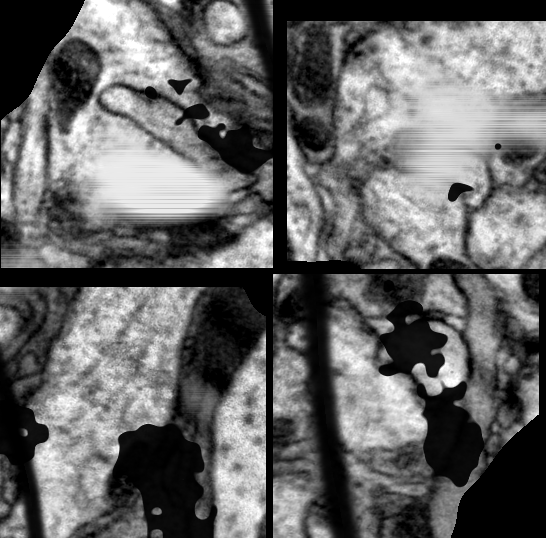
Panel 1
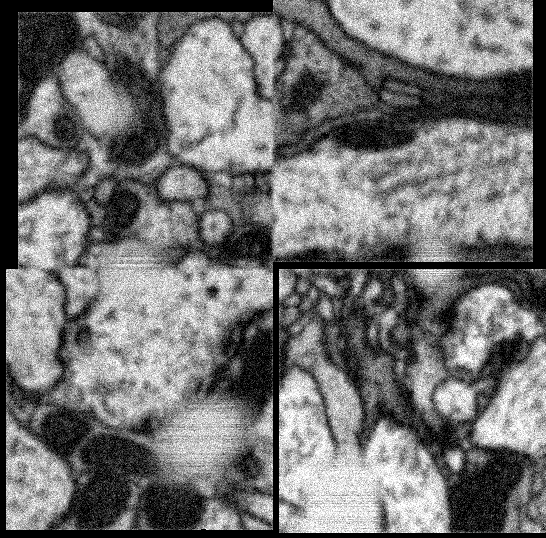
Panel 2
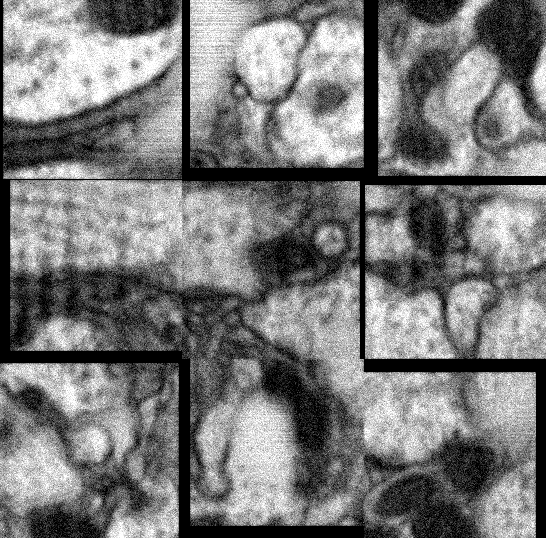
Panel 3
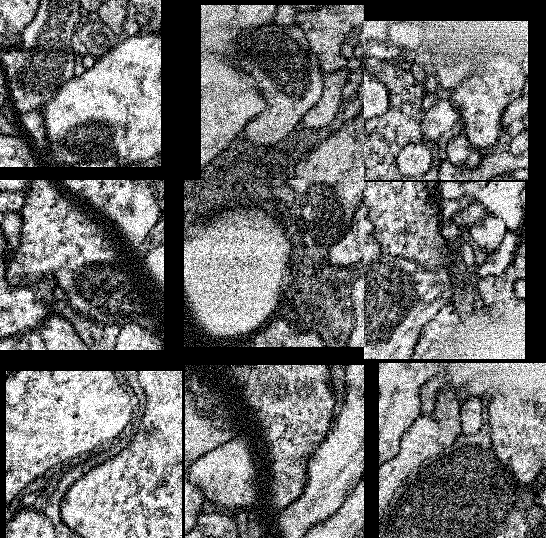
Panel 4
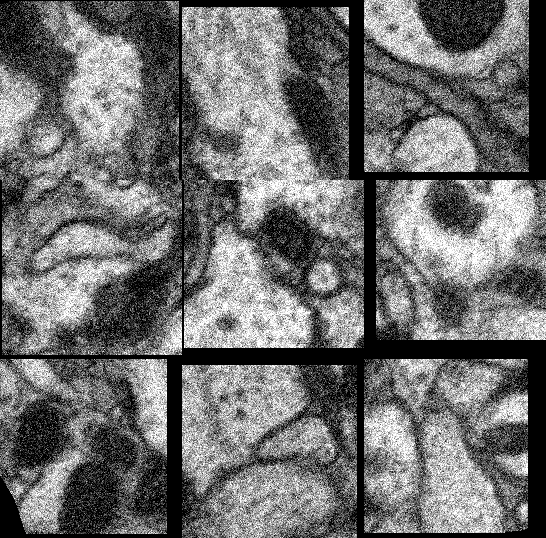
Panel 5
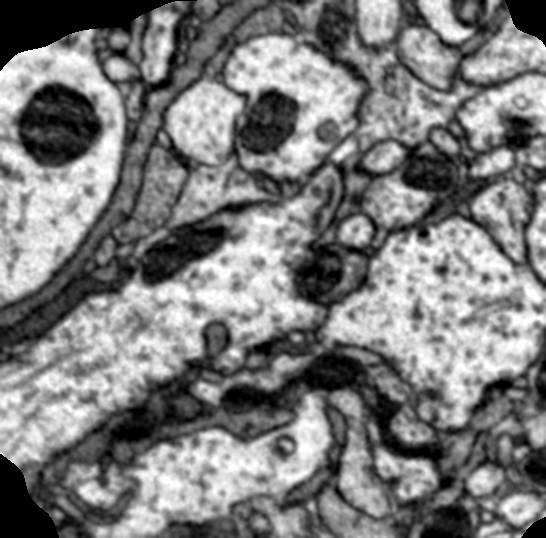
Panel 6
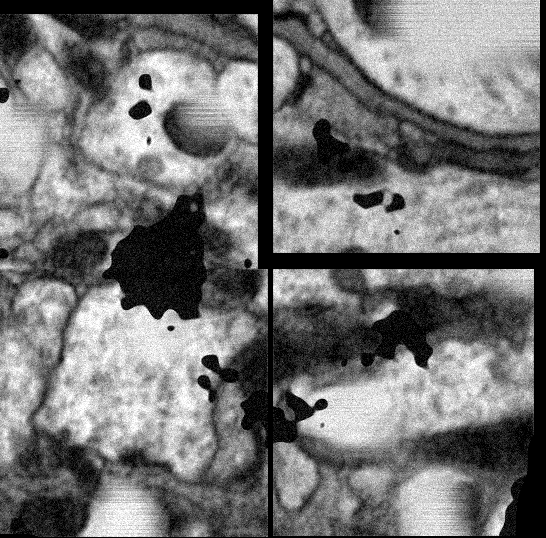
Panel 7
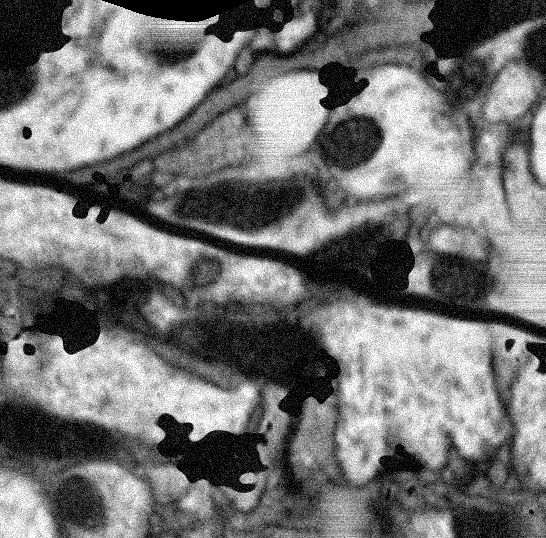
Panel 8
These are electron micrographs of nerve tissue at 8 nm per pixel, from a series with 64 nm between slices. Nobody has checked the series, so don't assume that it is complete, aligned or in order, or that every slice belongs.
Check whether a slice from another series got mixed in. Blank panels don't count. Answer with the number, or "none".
4

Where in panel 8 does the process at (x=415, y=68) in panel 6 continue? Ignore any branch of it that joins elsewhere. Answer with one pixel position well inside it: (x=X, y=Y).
(x=528, y=203)

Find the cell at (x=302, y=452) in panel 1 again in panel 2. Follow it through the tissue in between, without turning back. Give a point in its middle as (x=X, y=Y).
(x=104, y=190)

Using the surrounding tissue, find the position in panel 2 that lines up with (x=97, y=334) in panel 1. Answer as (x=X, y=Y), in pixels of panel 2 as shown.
(x=503, y=212)

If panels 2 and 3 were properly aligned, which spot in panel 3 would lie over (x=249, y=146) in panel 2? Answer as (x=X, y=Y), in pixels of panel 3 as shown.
(x=302, y=146)

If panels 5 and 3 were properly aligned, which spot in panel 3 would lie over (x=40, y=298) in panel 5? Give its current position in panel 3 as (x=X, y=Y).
(x=253, y=497)

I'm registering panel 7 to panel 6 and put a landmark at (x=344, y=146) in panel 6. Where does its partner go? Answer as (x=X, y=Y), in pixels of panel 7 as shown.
(x=142, y=188)

